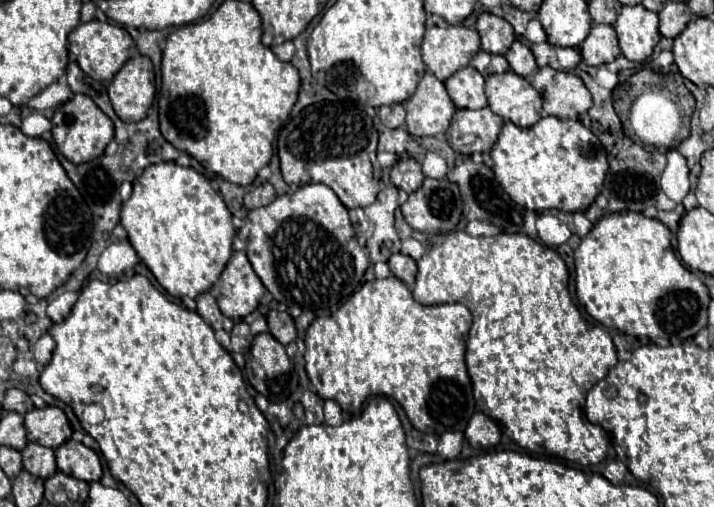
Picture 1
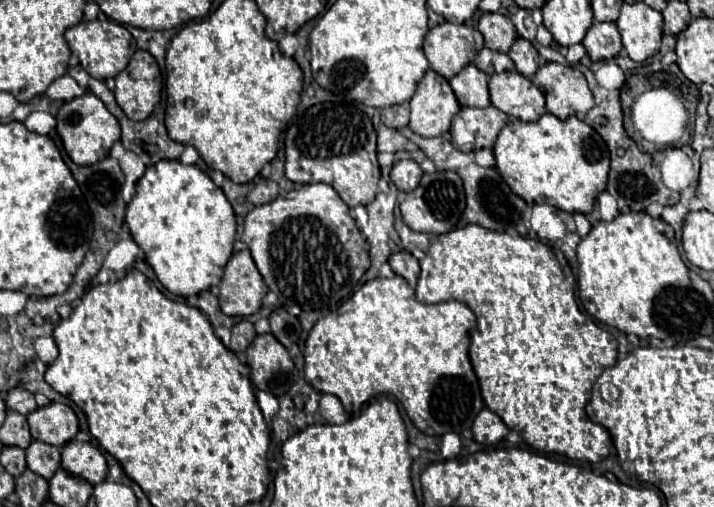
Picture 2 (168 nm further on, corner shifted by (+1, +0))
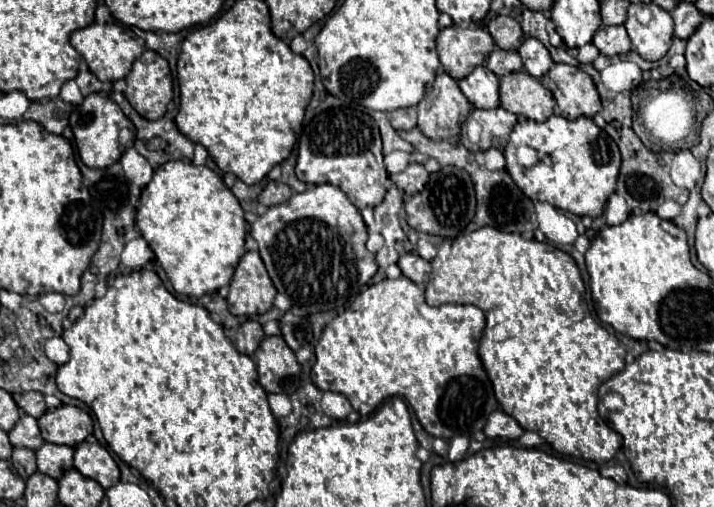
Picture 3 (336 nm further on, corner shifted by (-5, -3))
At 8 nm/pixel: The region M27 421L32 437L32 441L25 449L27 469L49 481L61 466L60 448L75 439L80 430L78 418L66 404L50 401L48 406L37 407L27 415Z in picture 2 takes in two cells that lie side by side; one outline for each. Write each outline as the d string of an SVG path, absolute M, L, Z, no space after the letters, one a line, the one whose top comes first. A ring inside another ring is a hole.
M50 401L48 406L37 407L27 415L32 440L46 442L59 449L79 432L79 422L75 412L64 403Z
M32 440L25 449L25 454L27 469L45 480L49 481L61 466L60 449L46 442Z

